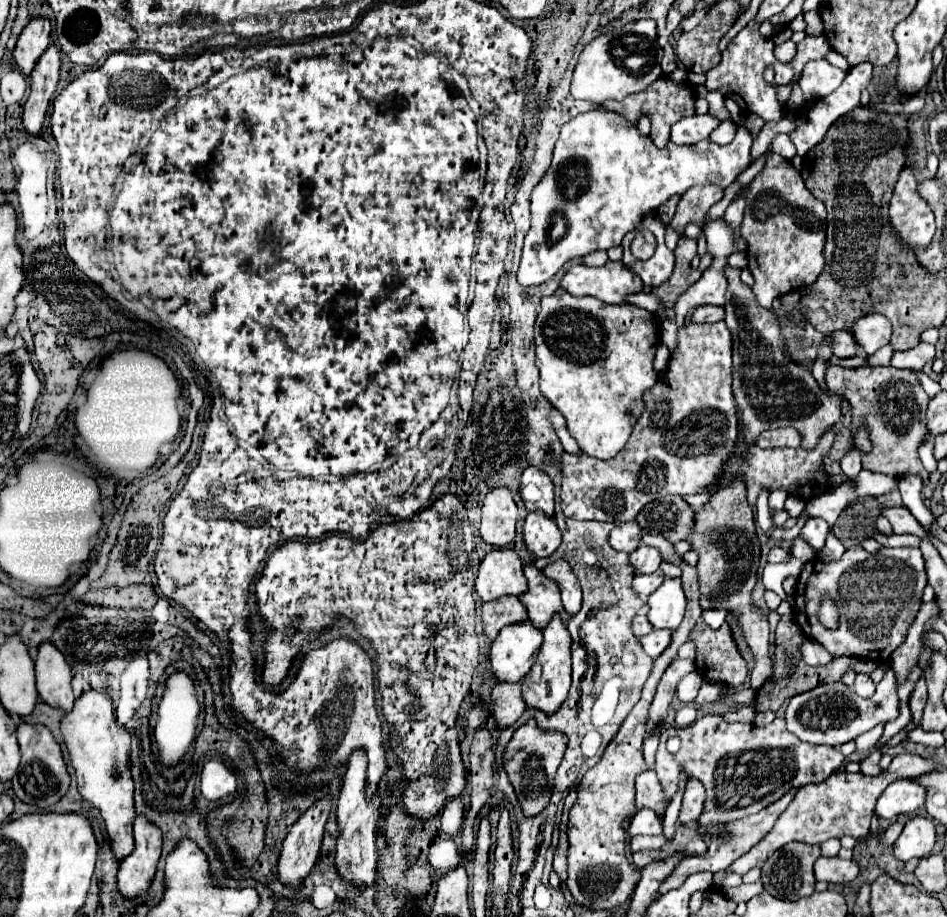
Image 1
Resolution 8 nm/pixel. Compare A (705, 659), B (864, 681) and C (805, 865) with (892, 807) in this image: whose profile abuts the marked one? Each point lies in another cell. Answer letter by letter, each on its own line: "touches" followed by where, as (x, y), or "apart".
A: apart
B: apart
C: apart

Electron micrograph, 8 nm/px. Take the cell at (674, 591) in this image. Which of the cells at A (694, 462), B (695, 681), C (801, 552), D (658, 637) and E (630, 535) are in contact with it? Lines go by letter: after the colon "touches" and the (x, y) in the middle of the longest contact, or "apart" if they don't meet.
A: apart
B: apart
C: apart
D: touches (663, 628)
E: apart

